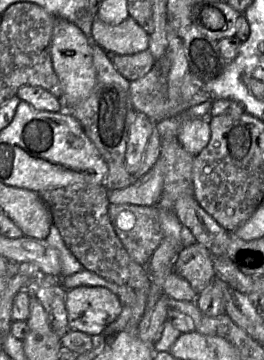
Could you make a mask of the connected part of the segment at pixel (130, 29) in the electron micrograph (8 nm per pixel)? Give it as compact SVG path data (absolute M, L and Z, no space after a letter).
M95 17L91 28L91 37L108 54L131 55L145 51L149 47L149 34L131 17L117 25L110 25Z

